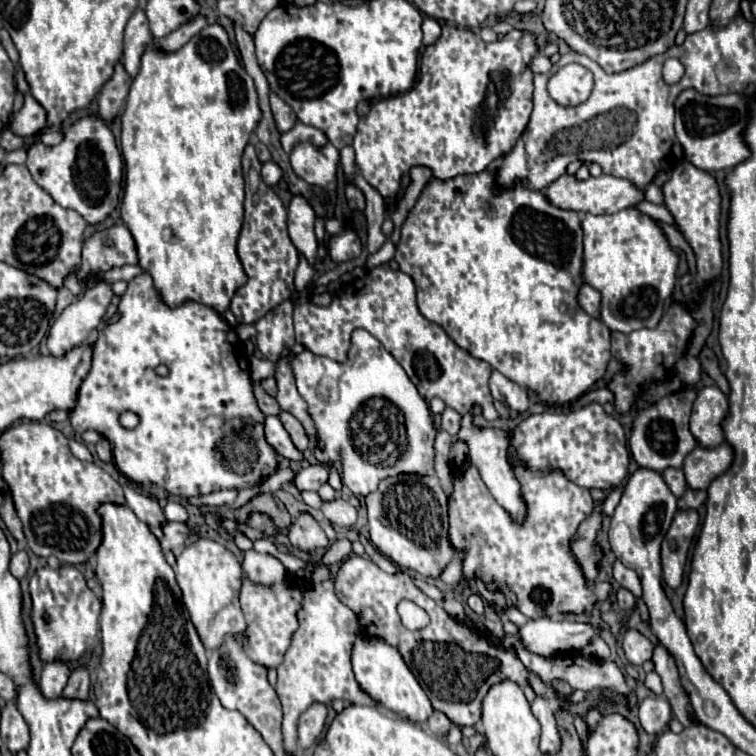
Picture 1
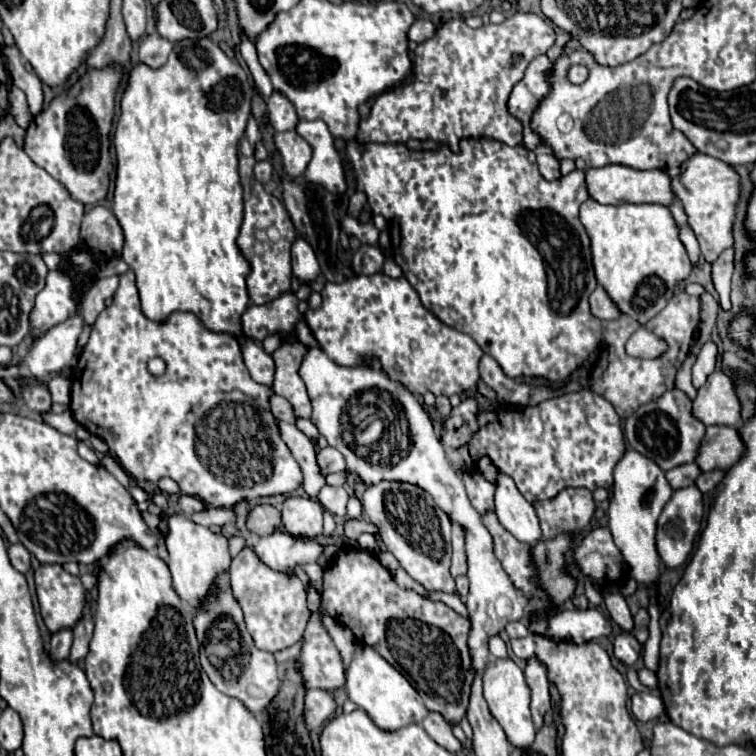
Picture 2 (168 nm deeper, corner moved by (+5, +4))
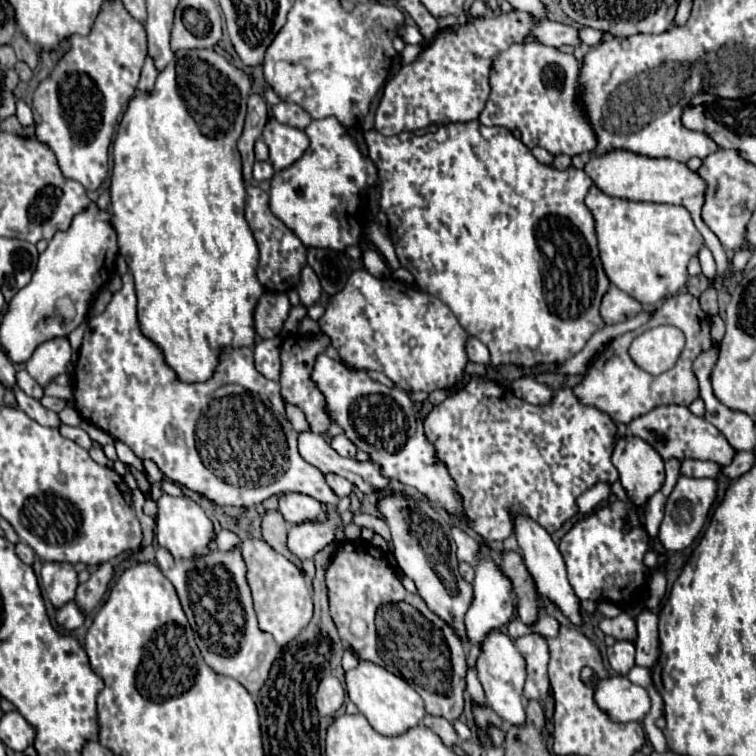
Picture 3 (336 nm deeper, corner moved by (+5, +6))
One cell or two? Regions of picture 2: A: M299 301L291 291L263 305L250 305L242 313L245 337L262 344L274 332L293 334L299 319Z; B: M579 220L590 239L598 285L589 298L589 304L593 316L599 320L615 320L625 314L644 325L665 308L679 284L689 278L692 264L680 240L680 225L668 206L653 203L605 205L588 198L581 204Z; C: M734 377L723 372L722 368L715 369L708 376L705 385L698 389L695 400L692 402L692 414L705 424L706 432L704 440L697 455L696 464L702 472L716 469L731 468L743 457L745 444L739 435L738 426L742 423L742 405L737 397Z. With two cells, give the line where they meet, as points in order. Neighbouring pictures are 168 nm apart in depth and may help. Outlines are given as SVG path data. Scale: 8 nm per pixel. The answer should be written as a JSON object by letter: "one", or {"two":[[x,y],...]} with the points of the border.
{"A":"one","B":{"two":[[598,285],[607,292],[622,313]]},"C":{"two":[[706,427],[714,423],[737,427]]}}

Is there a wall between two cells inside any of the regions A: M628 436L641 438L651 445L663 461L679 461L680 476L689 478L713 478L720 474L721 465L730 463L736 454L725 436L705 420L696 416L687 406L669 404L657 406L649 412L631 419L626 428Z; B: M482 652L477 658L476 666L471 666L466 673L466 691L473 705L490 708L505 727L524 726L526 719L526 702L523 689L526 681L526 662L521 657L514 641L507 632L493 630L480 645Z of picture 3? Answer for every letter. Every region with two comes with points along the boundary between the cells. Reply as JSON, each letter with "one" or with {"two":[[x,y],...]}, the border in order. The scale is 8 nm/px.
{"A":{"two":[[679,462],[689,459],[701,459],[716,461],[720,465]]},"B":{"two":[[476,666],[477,677],[482,685],[488,707]]}}

